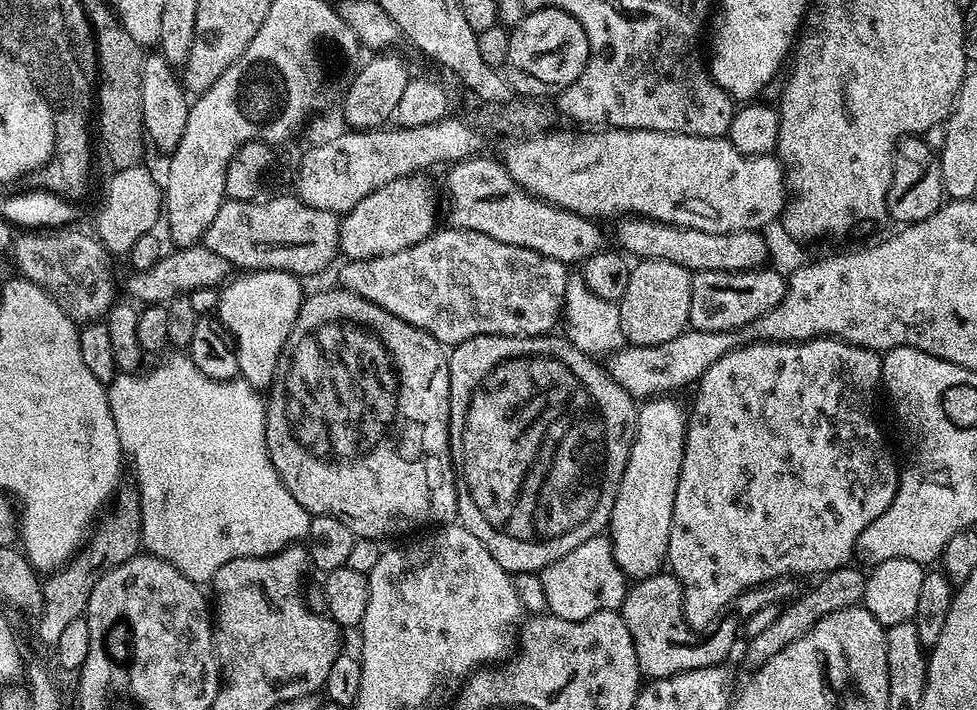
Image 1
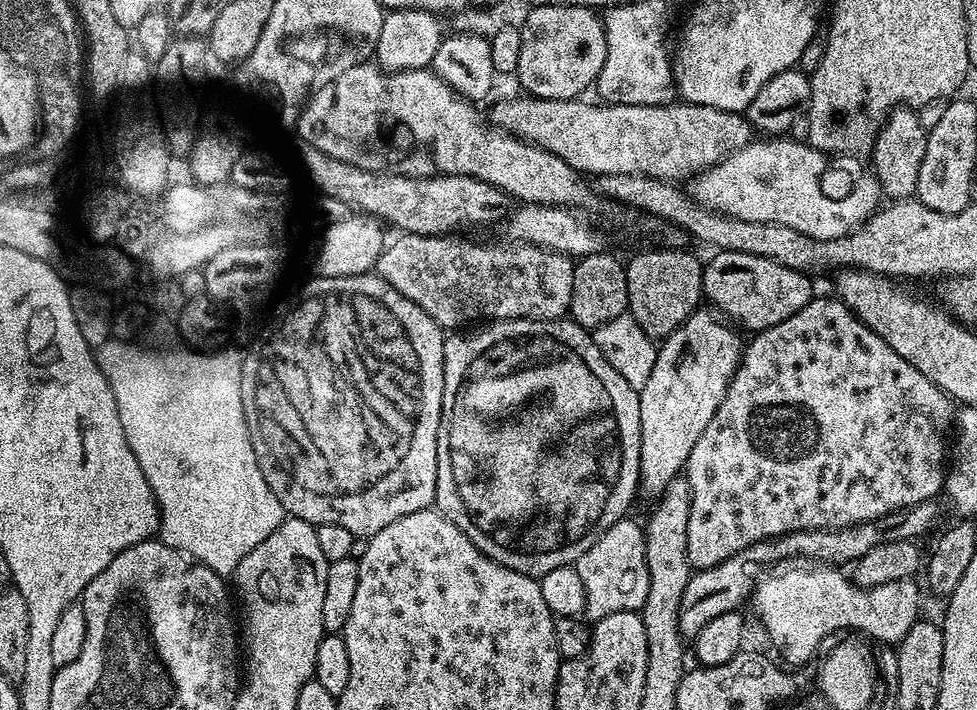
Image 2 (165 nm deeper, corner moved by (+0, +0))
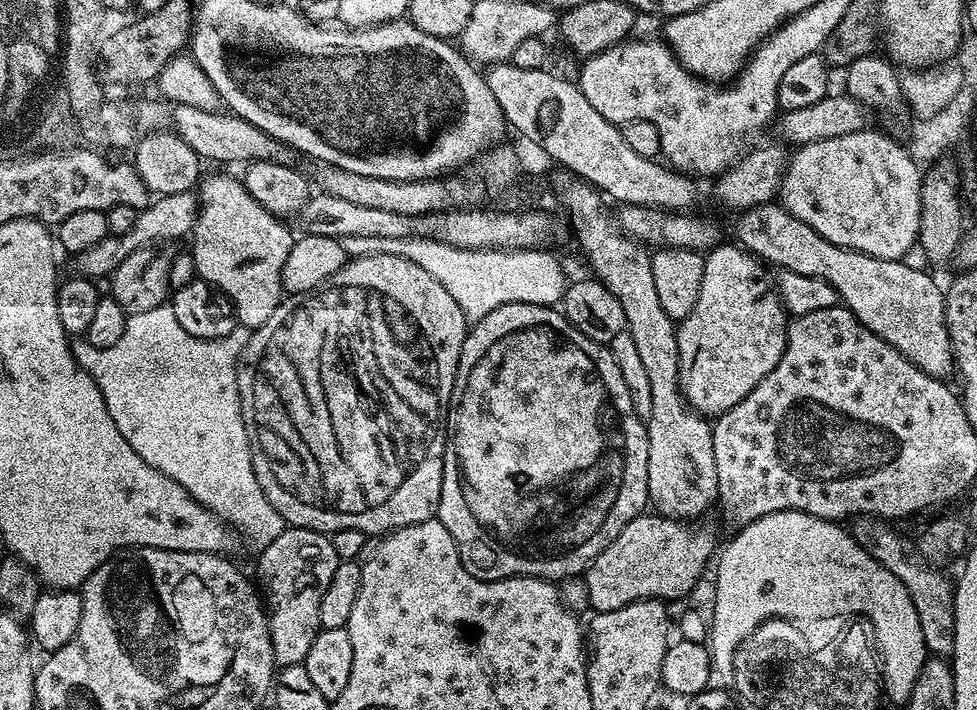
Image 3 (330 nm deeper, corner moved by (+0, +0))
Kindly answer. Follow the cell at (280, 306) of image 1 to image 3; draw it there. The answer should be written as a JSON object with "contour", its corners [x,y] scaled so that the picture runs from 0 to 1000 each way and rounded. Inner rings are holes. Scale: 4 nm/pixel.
{"contour":[[[212,248],[203,259],[206,290],[194,328],[194,354],[201,386],[217,401],[222,413],[233,415],[243,452],[249,461],[261,465],[276,448],[276,442],[280,442],[292,415],[289,375],[293,375],[301,331],[288,306],[260,285],[249,252]]]}

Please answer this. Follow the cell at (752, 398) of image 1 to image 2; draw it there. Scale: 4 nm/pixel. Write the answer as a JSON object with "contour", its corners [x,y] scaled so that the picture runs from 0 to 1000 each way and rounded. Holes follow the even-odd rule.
{"contour":[[[836,415],[828,428],[821,431],[817,442],[809,442],[805,454],[796,454],[796,459],[773,469],[767,485],[765,480],[751,532],[735,577],[731,577],[731,589],[727,589],[727,600],[719,606],[719,617],[714,617],[714,623],[710,623],[710,634],[706,634],[702,675],[708,700],[706,735],[702,735],[702,775],[709,801],[730,800],[768,769],[808,755],[811,749],[869,744],[963,697],[968,669],[966,607],[969,603],[971,607],[976,597],[975,565],[960,544],[956,544],[948,527],[936,521],[936,515],[931,515],[923,499],[915,499],[915,493],[911,493],[911,487],[907,487],[907,482],[899,476],[895,465],[887,462],[859,420],[849,417]]]}

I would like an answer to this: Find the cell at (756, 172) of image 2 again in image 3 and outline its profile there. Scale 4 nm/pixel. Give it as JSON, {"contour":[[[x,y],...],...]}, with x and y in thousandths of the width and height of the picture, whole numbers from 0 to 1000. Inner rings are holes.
{"contour":[[[887,179],[874,189],[862,189],[862,194],[818,204],[810,215],[796,282],[813,307],[825,313],[825,318],[837,324],[841,335],[858,346],[904,366],[925,366],[928,355],[939,348],[942,335],[944,237],[933,225],[924,201],[912,197],[905,186],[893,185]]]}

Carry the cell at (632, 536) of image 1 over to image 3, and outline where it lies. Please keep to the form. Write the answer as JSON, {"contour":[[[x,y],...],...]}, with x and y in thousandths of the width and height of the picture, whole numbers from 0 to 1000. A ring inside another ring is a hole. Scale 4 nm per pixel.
{"contour":[[[734,342],[721,361],[714,425],[710,425],[710,437],[706,437],[703,448],[695,452],[692,465],[696,548],[705,572],[722,589],[736,589],[740,580],[755,572],[755,566],[759,566],[759,561],[764,561],[764,555],[796,515],[807,480],[809,455],[808,441],[802,438],[802,427],[788,399],[788,389],[782,385],[783,373],[752,342],[741,342]]]}

